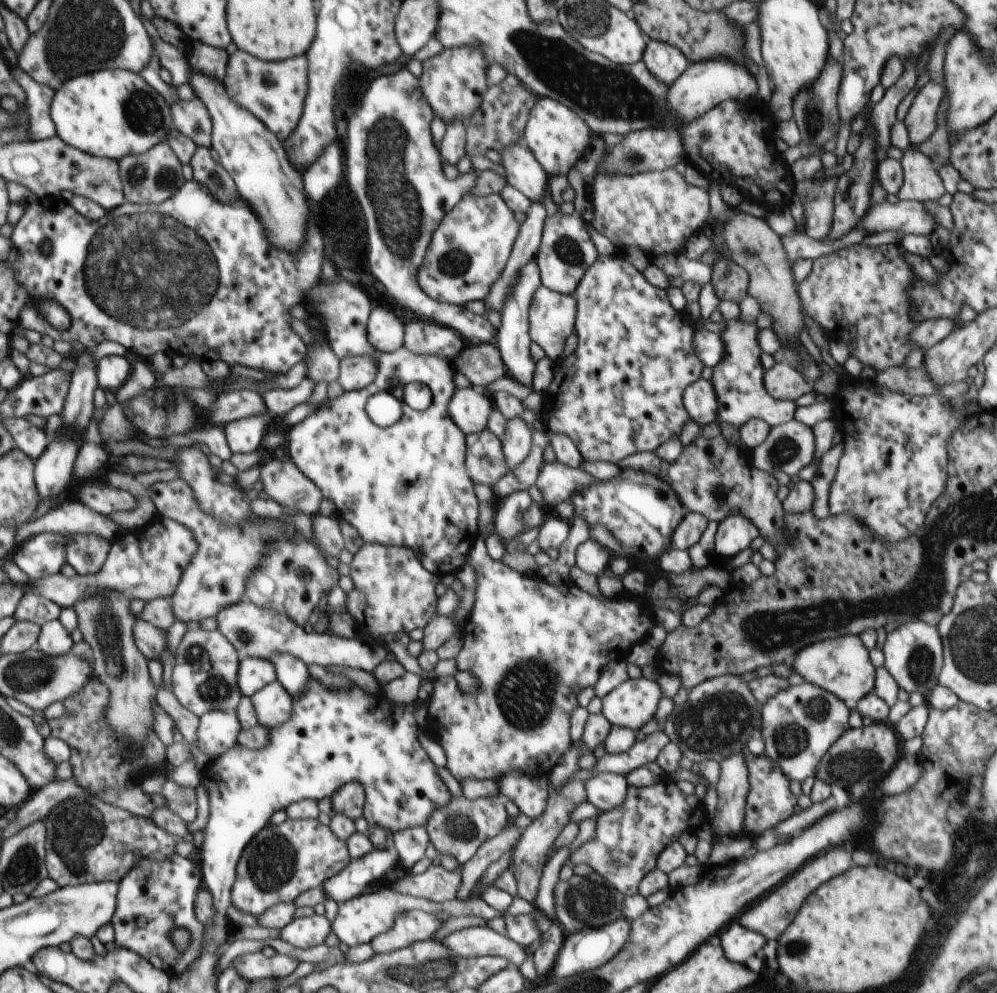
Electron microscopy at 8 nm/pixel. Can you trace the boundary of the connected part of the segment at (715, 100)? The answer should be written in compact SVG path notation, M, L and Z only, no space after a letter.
M716 58L711 61L690 63L674 84L669 86L667 106L673 110L684 111L687 115L686 120L693 121L728 99L739 101L758 99L757 90L754 75L750 74L750 70L744 65Z

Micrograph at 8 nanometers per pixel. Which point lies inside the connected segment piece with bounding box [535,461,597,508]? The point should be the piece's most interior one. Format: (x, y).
(557, 482)

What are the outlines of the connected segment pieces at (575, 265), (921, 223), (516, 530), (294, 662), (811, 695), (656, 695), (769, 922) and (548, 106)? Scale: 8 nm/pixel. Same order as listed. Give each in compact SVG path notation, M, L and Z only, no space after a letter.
M556 212L544 221L541 243L534 262L541 272L541 284L560 294L572 295L584 273L599 257L590 233L578 214Z
M901 200L898 204L888 201L870 204L860 225L869 234L894 231L930 237L939 224L923 202Z
M520 489L509 494L506 500L496 506L494 533L498 533L505 540L505 548L520 535L520 530L524 527L522 515L532 501L528 491Z
M289 654L274 655L268 660L276 669L278 682L290 693L293 699L301 697L307 691L309 680L312 677L305 662Z
M812 683L790 685L761 706L765 753L790 780L815 777L817 766L830 747L850 728L850 709L835 694Z
M644 677L629 678L601 698L601 713L612 725L626 727L636 733L654 718L662 697L657 681Z
M836 848L835 850L828 850L826 854L816 855L814 860L806 862L800 870L796 870L794 876L790 876L788 880L782 882L782 886L773 888L768 894L758 899L752 905L744 909L737 918L737 921L746 928L762 934L768 940L776 940L794 920L796 912L800 910L800 906L804 904L804 900L824 882L828 882L832 876L844 874L848 868L852 866L851 850L844 850L844 848Z
M538 97L525 126L523 143L533 152L549 176L566 176L589 146L590 127L571 108L548 97Z

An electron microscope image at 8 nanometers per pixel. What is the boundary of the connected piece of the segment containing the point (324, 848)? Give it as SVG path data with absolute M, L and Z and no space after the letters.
M286 819L277 825L266 825L242 852L238 864L236 880L231 888L232 913L235 918L249 912L261 915L278 903L293 903L296 897L310 889L322 888L324 882L336 876L350 864L351 856L347 843L340 840L328 825L318 819Z

